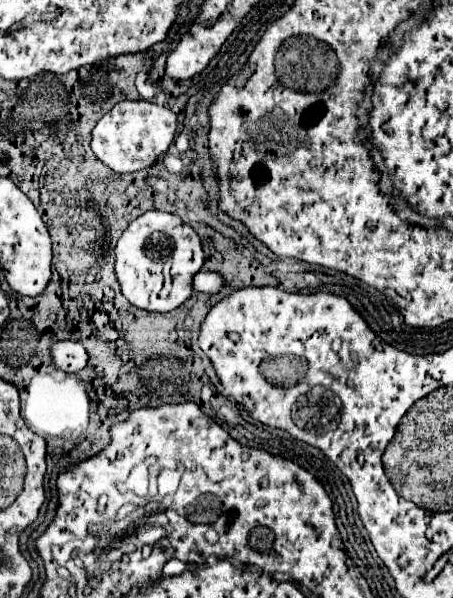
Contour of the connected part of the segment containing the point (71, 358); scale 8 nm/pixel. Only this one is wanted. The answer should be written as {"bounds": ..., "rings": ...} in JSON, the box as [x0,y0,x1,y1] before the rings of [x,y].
{"bounds":[51,340,89,374],"rings":[[[63,340],[51,346],[51,356],[59,370],[71,372],[71,374],[81,372],[89,360],[87,350],[79,342],[71,342],[71,340]]]}

